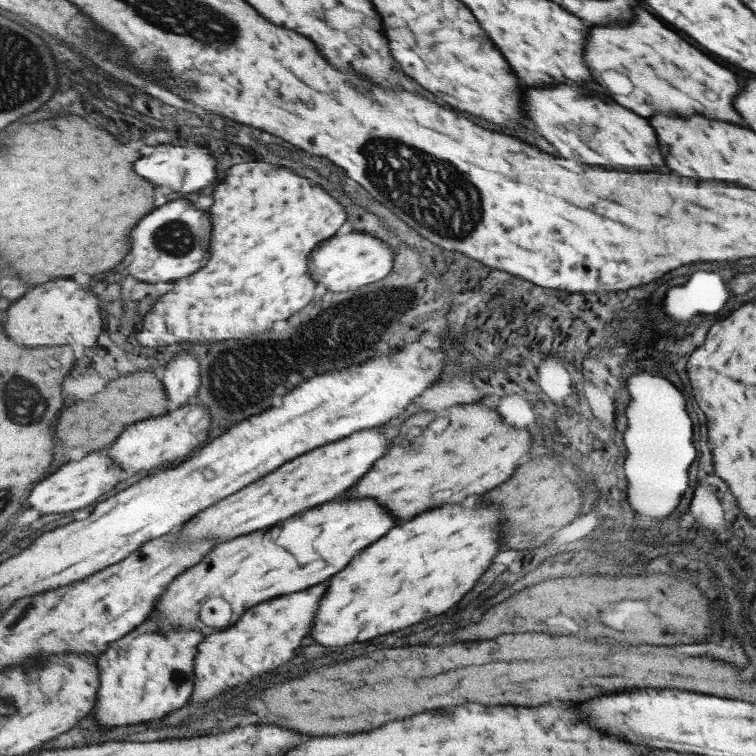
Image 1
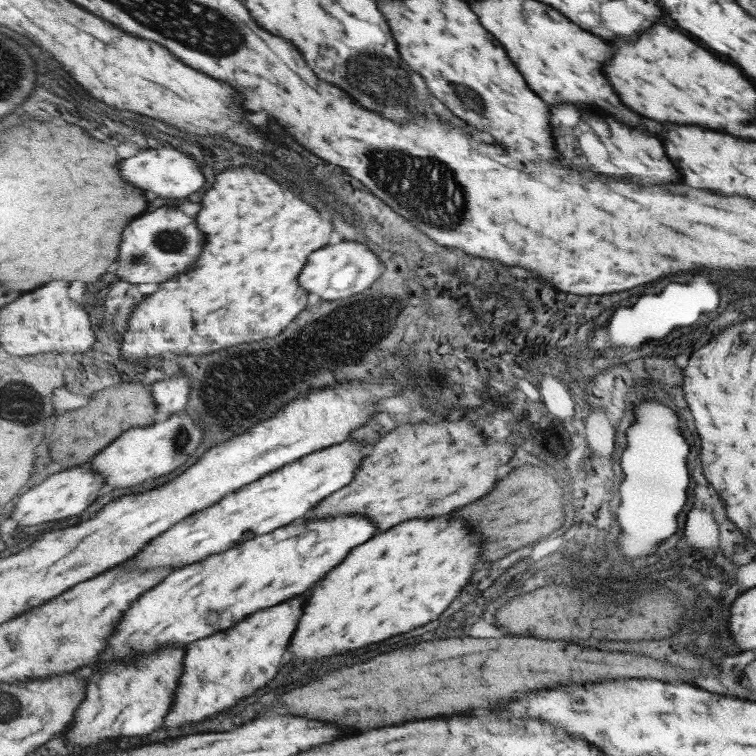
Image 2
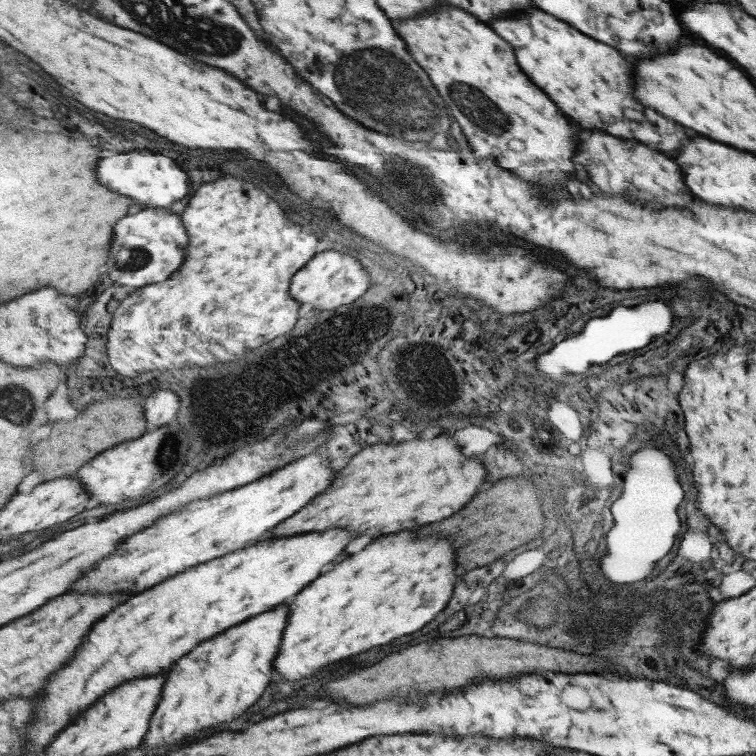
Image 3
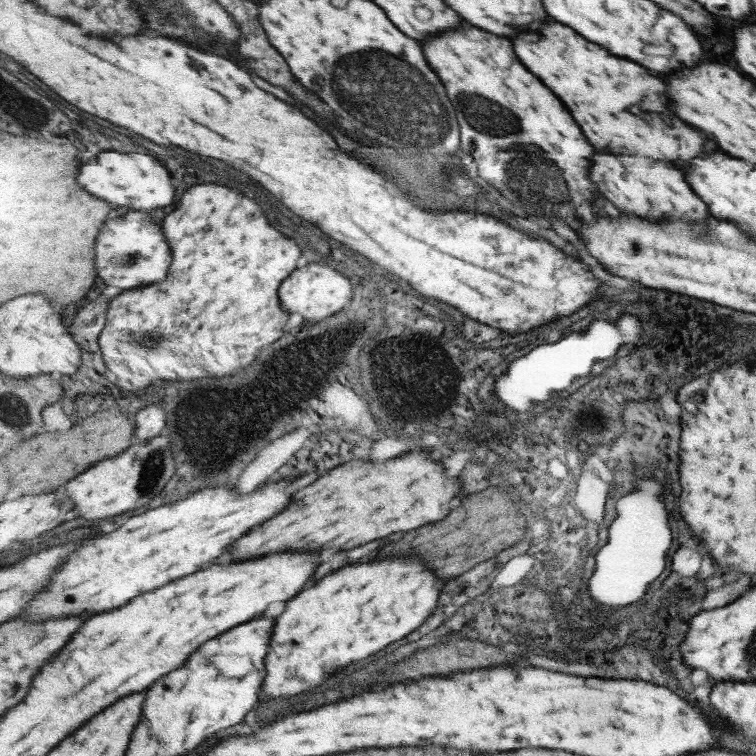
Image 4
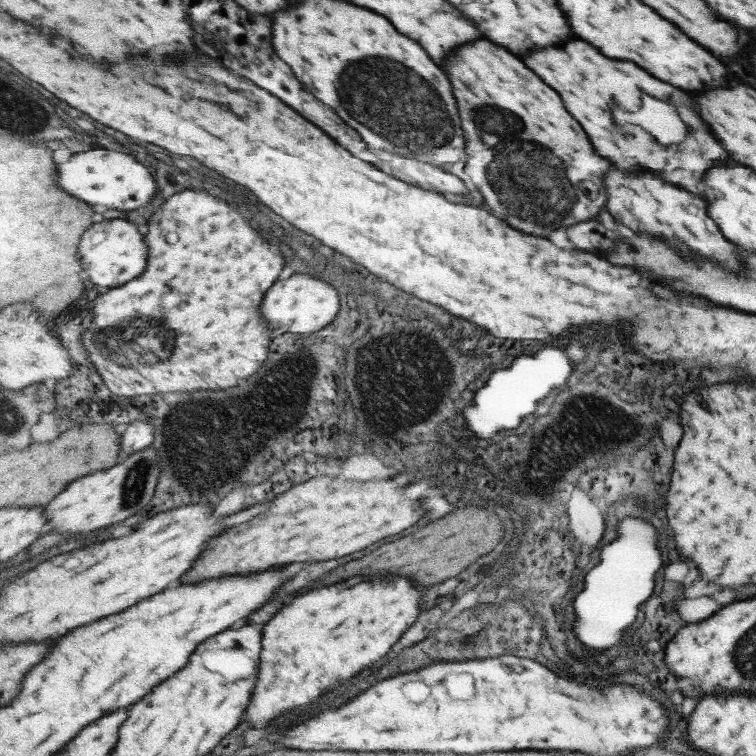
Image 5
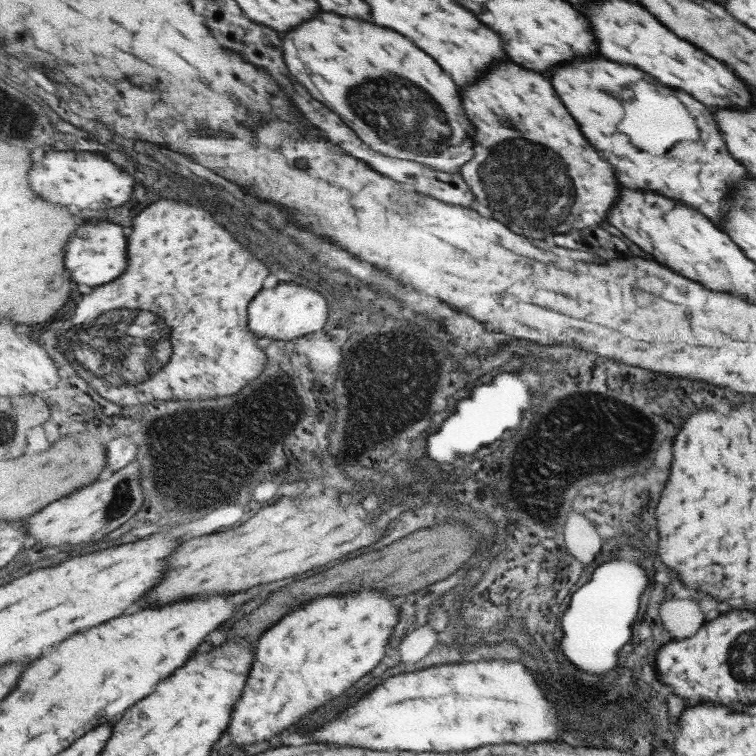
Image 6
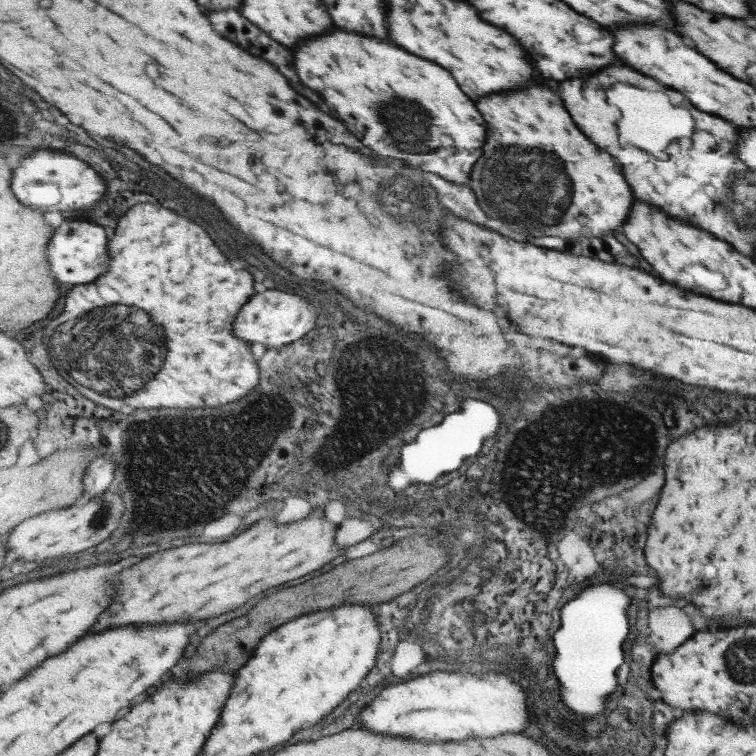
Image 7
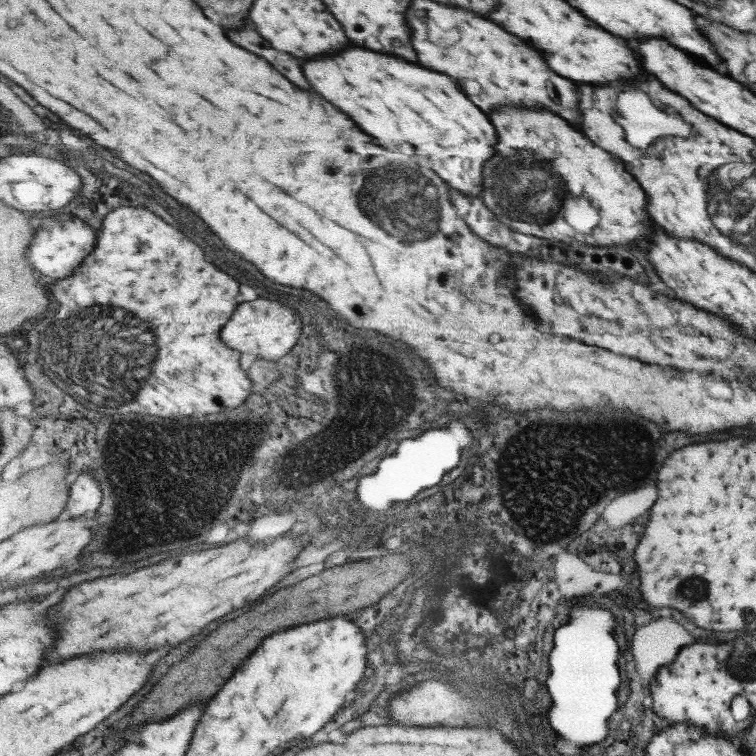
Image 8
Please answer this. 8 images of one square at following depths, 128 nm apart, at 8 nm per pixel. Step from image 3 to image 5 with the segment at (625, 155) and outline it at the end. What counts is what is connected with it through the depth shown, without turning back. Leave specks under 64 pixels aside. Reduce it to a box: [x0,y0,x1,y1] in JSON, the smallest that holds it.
[605,166,743,272]

